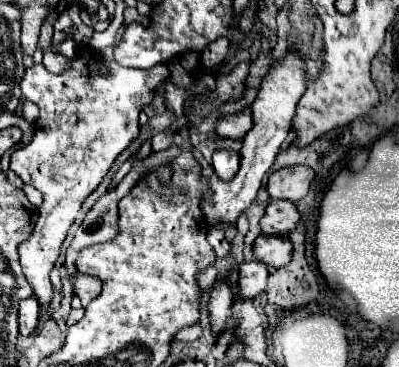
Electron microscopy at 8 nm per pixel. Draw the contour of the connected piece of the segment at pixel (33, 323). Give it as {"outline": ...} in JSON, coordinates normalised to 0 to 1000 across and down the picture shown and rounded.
{"outline":[[[88,807],[48,823],[48,910],[73,916],[98,883],[98,823]]]}

